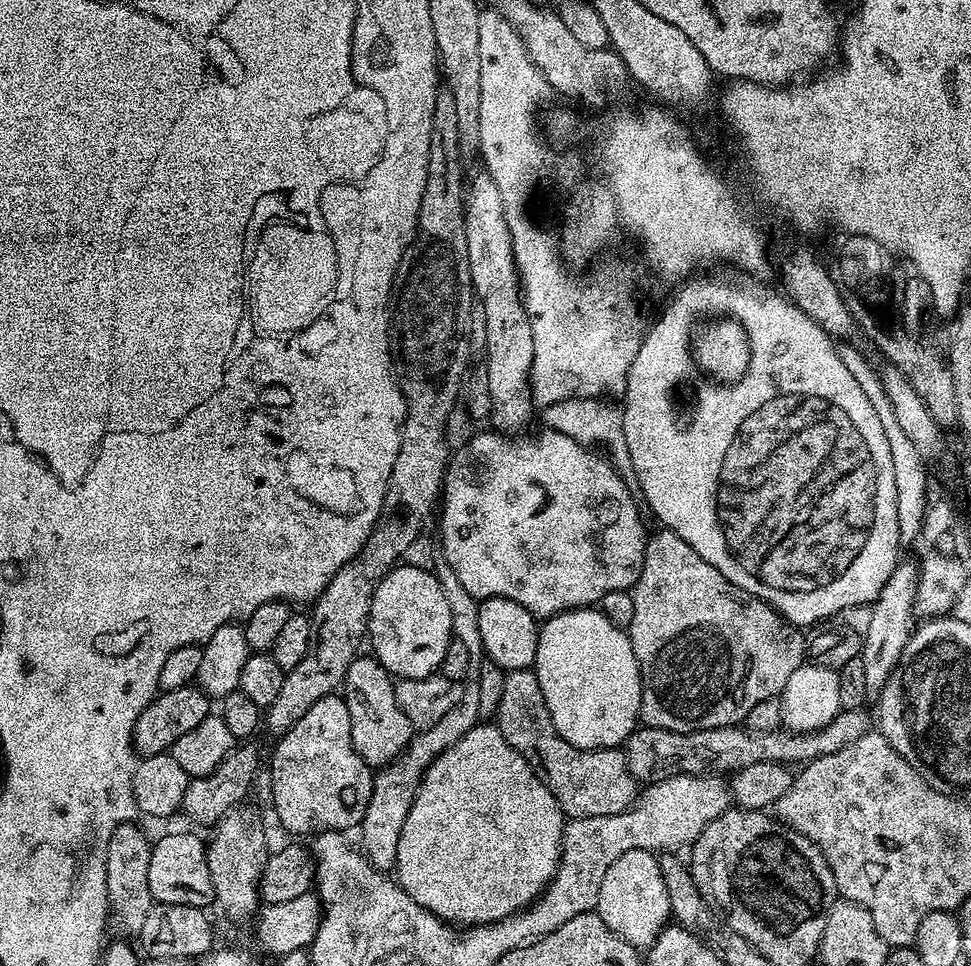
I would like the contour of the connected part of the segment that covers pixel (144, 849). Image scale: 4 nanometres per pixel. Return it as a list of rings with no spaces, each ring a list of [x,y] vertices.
[[[139,823],[120,824],[108,842],[106,850],[106,886],[108,887],[108,907],[113,921],[120,923],[124,932],[139,934],[142,922],[146,922],[146,914],[150,914],[153,906],[150,894],[150,854],[152,844],[144,837]]]

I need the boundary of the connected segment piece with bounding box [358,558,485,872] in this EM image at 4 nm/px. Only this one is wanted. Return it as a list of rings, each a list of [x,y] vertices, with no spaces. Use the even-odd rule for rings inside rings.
[[[437,559],[434,574],[439,580],[439,585],[442,586],[442,594],[445,595],[446,602],[450,605],[453,639],[464,643],[465,649],[469,653],[469,669],[466,670],[466,679],[462,682],[460,700],[455,708],[450,710],[445,717],[440,718],[438,722],[434,722],[433,726],[419,729],[396,760],[383,766],[373,777],[370,802],[367,803],[366,814],[363,816],[363,822],[359,825],[358,832],[362,834],[363,853],[371,866],[378,872],[388,872],[395,867],[402,827],[405,826],[406,816],[417,796],[420,783],[424,780],[425,770],[450,746],[460,741],[469,730],[475,728],[481,719],[478,714],[478,677],[485,655],[481,634],[478,631],[477,610],[479,603],[459,581],[454,570],[450,570],[450,566],[444,559]]]

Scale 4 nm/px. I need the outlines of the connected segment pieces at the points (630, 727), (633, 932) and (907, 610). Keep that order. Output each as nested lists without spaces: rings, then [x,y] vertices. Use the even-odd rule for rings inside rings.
[[[586,607],[570,612],[559,612],[557,616],[547,617],[539,629],[539,634],[534,671],[542,686],[542,694],[546,698],[546,706],[550,710],[550,718],[554,722],[558,734],[562,738],[566,738],[566,742],[570,742],[576,748],[614,748],[623,745],[630,733],[636,731],[640,720],[640,667],[634,658],[634,650],[627,631],[614,626],[600,611]]]
[[[635,848],[622,854],[622,858],[606,870],[606,878],[602,878],[602,890],[598,890],[594,911],[618,938],[630,942],[637,950],[651,948],[672,915],[659,859],[647,848]]]
[[[899,561],[895,570],[891,572],[886,586],[871,605],[870,627],[862,637],[862,647],[858,657],[862,666],[866,666],[866,694],[869,701],[879,701],[881,690],[886,686],[892,671],[896,669],[902,650],[906,650],[906,642],[912,637],[914,631],[912,620],[914,621],[916,591],[919,585],[920,574],[917,563]]]

